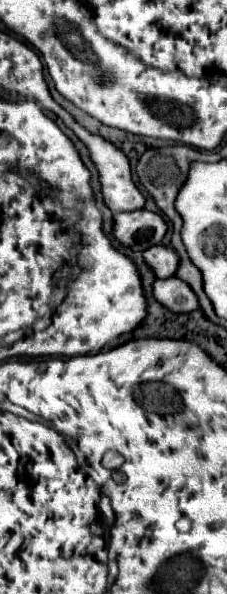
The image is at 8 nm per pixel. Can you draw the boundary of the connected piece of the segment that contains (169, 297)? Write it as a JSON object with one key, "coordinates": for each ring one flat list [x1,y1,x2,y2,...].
{"coordinates":[[178,277,156,279,152,283,152,295,158,303,162,303,174,313,190,313,200,307,194,291,188,287,188,283,180,281]]}

